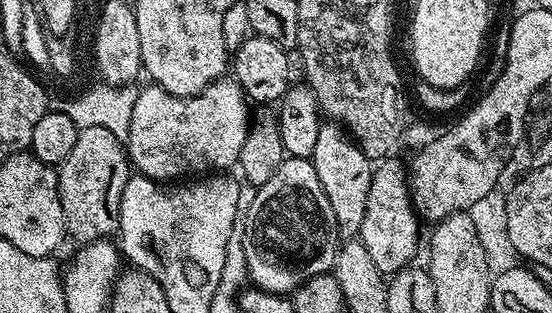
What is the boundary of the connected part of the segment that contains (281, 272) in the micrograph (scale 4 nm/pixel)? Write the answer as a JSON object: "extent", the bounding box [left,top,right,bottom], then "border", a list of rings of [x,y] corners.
{"extent":[243,158,339,296],"border":[[[285,158],[279,169],[275,169],[271,181],[256,188],[252,194],[253,200],[250,201],[249,208],[247,203],[243,211],[248,282],[252,286],[272,295],[288,296],[311,277],[332,272],[339,246],[335,212],[327,201],[327,194],[319,183],[319,176],[315,173],[315,165],[311,159]]]}

